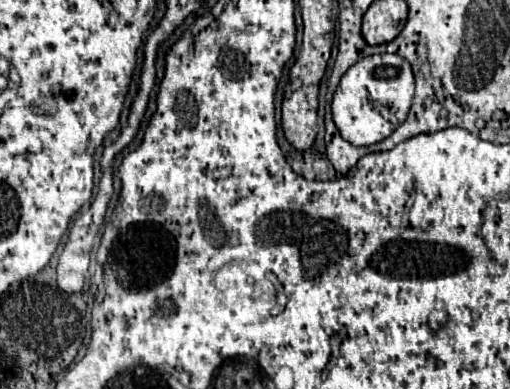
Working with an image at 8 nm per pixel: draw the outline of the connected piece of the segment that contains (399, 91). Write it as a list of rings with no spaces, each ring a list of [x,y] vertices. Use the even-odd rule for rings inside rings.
[[[372,55],[352,65],[334,93],[332,119],[352,145],[372,145],[386,139],[406,117],[414,97],[414,75],[410,63],[400,55]]]

